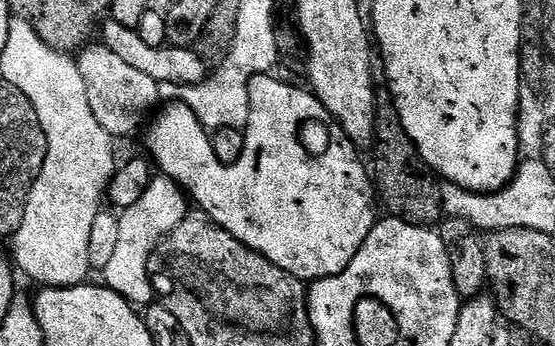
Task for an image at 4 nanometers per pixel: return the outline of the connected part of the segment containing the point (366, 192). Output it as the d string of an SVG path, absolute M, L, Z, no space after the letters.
M265 74L252 79L250 95L250 118L247 128L243 129L244 149L238 162L213 163L212 168L200 168L197 125L190 122L190 113L185 104L168 102L163 105L164 109L161 107L155 113L156 121L154 116L147 125L147 155L151 163L163 175L179 184L189 197L194 198L199 211L225 228L231 236L238 238L238 242L262 254L262 258L274 262L274 266L286 270L286 274L294 274L294 278L305 282L342 274L342 270L354 262L354 254L362 250L362 242L366 242L378 219L378 196L374 191L374 180L356 153L359 152L357 145L352 143L342 126L328 113L326 106L322 106L315 92L308 88L286 86L270 74Z

